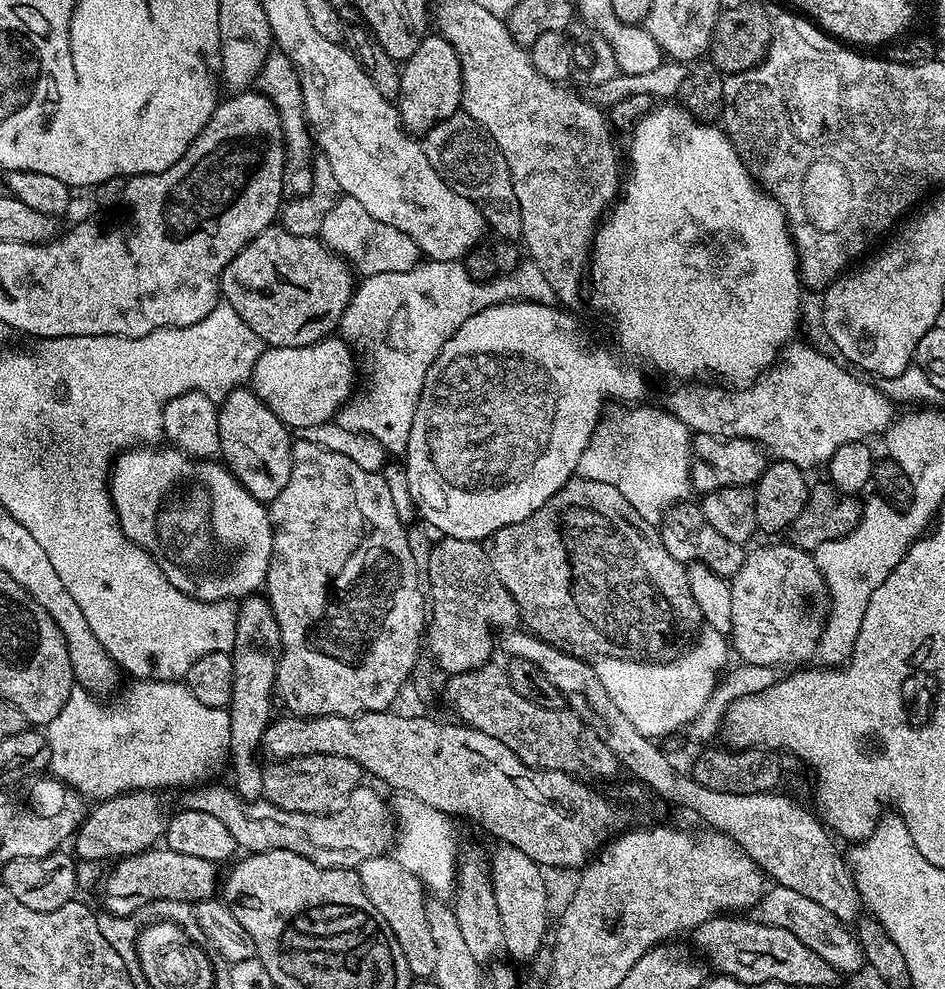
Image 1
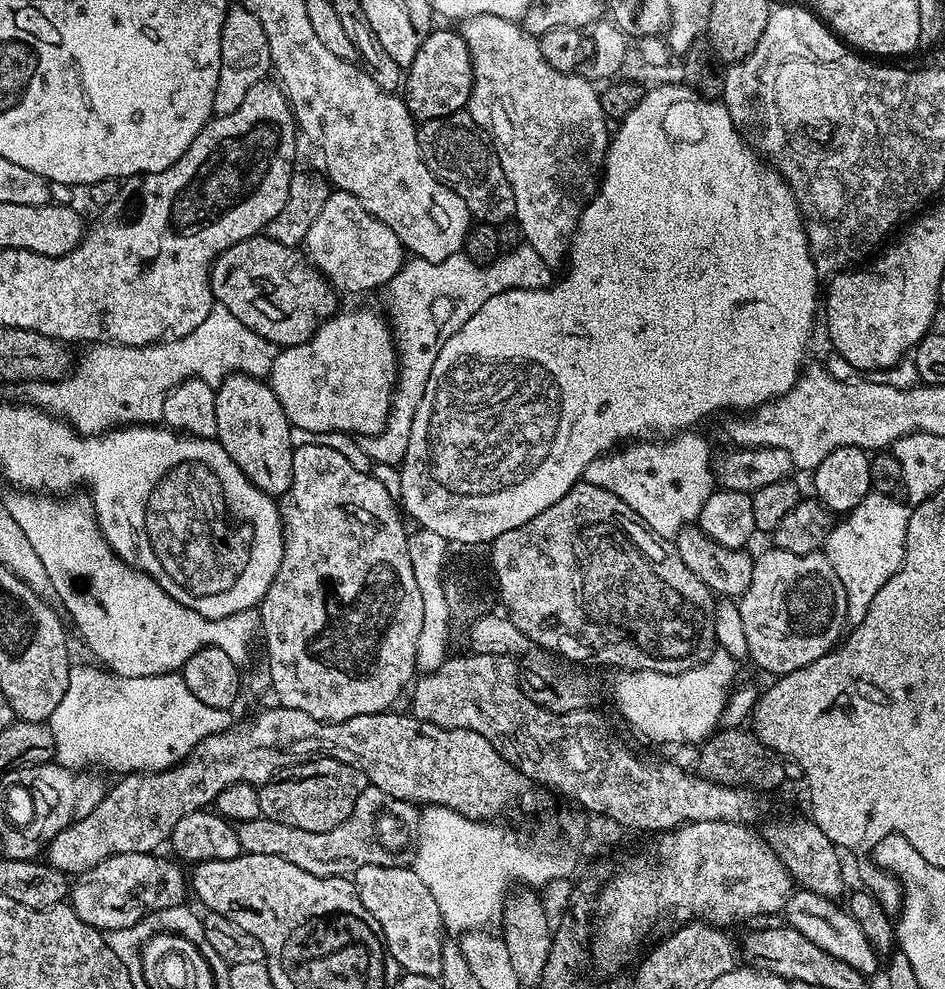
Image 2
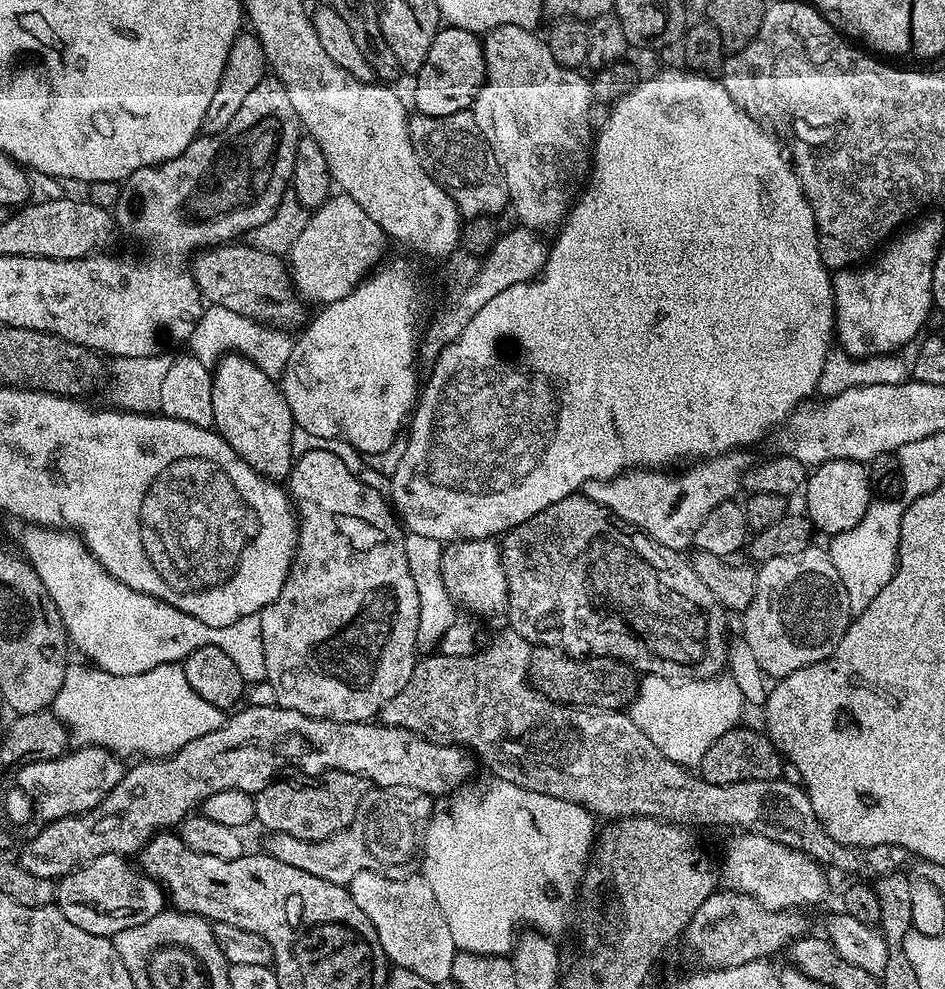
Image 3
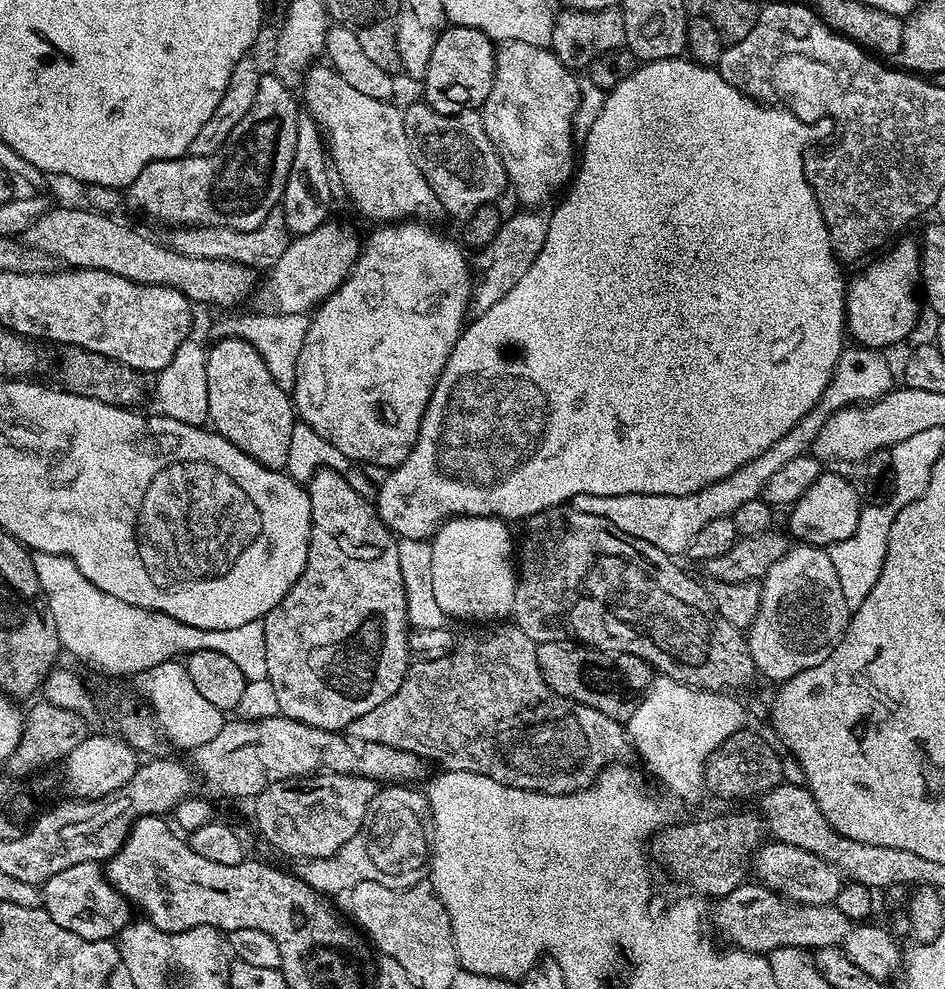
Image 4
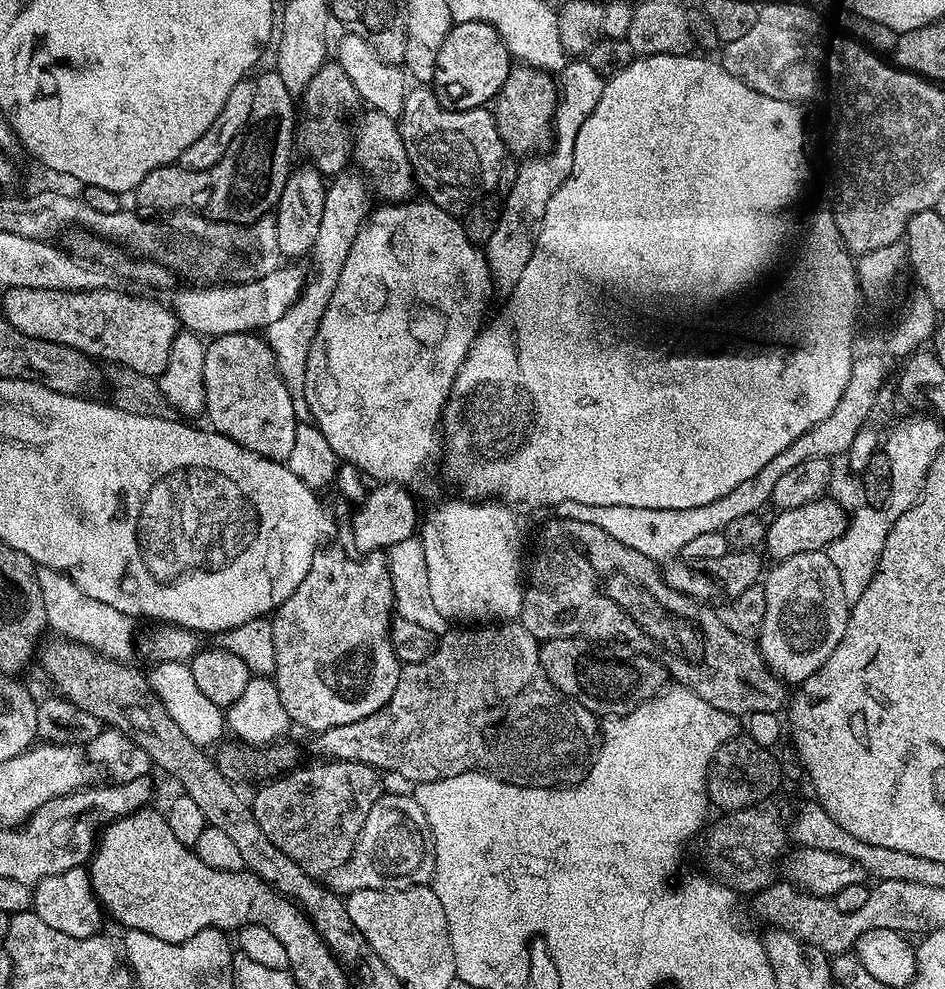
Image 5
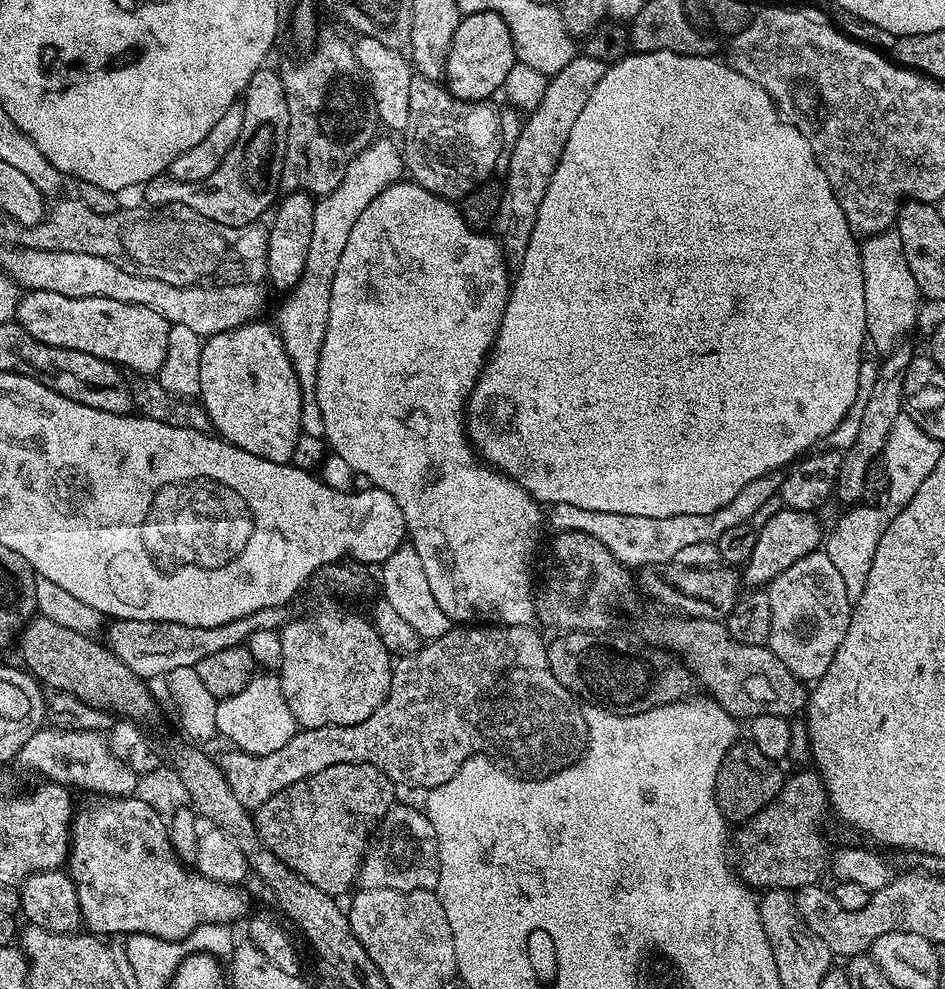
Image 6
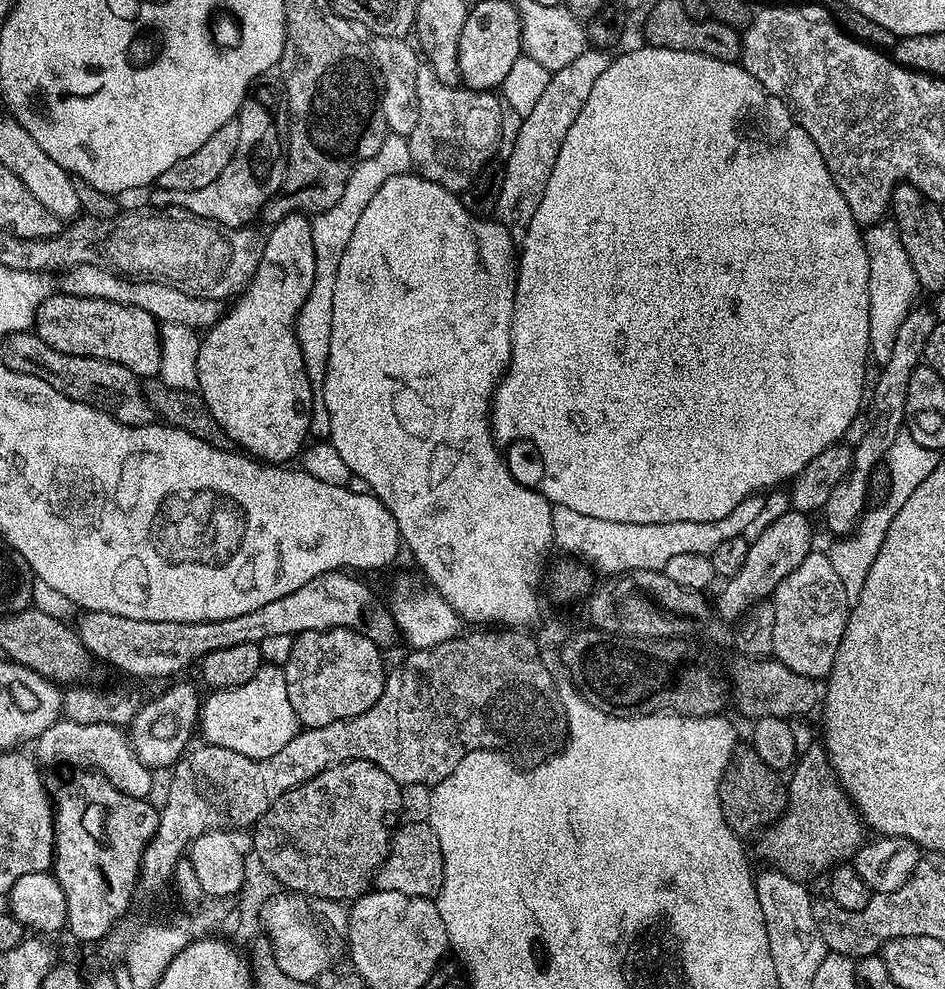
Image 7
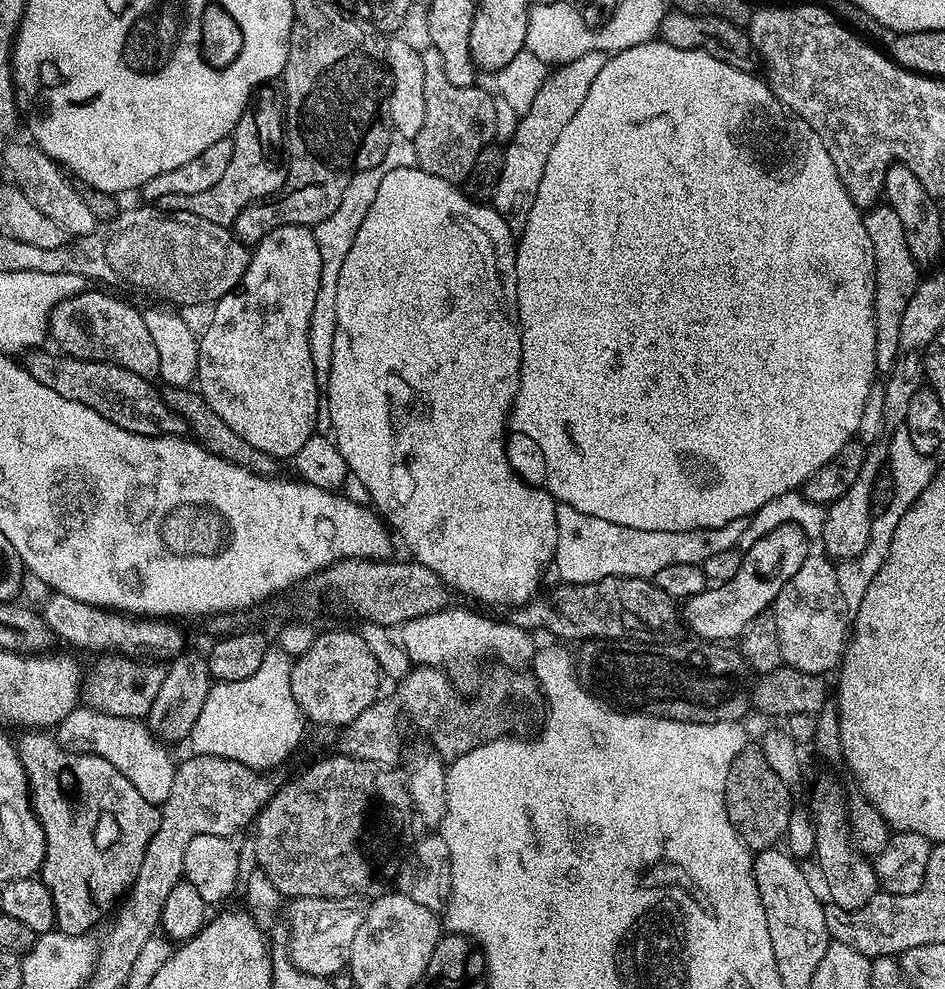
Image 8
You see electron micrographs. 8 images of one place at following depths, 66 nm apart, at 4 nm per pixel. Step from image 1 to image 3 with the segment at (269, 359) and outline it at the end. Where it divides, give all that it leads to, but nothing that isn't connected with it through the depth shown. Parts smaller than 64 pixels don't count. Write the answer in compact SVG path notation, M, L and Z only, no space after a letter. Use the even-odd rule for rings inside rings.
M392 260L381 263L371 274L364 277L358 287L346 298L342 298L333 304L323 305L316 317L307 321L304 333L295 337L292 345L290 360L286 362L284 375L279 377L278 383L280 391L284 393L286 402L290 406L295 427L306 430L306 434L317 436L318 438L330 438L331 440L341 440L350 446L354 446L360 453L367 454L369 457L379 452L384 452L391 444L397 443L396 436L409 423L410 417L416 407L418 393L422 387L421 377L416 377L416 364L418 365L418 345L422 340L422 324L420 319L424 316L424 288L419 284L420 276L416 273L416 268L412 264L407 264L404 260Z

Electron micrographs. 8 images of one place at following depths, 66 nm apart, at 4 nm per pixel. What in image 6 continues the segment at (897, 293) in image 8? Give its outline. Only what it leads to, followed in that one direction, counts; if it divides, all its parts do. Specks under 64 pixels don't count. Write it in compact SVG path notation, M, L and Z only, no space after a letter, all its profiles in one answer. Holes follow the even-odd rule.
M895 229L867 237L861 243L863 290L865 291L866 338L880 352L888 355L914 326L922 297L910 266L906 265L901 236Z

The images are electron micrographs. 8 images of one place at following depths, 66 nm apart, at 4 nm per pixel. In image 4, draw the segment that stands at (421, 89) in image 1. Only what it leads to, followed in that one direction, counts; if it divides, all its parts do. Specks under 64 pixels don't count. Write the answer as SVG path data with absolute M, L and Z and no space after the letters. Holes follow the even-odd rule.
M466 26L445 27L443 34L434 42L434 51L430 54L430 66L426 66L426 74L422 81L424 87L423 103L429 104L438 114L458 114L479 109L492 89L496 73L497 45L482 30L474 30Z

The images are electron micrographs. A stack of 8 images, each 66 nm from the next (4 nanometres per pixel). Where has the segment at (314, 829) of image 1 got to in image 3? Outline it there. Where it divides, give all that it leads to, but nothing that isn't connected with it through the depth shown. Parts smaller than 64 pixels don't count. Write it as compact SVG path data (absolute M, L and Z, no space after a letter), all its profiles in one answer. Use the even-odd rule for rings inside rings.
M372 786L362 798L352 825L344 831L325 840L303 840L290 834L273 832L263 837L263 851L278 858L278 862L286 862L286 866L306 870L306 874L314 874L314 878L335 884L346 886L354 874L363 872L380 872L383 876L403 880L413 875L421 863L424 833L428 831L433 807L433 797L410 790L410 786Z

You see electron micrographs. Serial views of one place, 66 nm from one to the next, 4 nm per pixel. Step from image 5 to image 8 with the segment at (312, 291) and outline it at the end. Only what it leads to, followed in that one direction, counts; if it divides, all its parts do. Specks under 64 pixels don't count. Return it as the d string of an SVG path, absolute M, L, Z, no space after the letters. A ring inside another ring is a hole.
M393 138L386 150L386 158L382 158L382 162L370 170L356 172L354 178L350 178L342 194L342 202L338 202L334 214L315 225L318 254L322 254L322 278L318 302L314 302L314 314L310 314L310 358L314 361L314 374L321 390L328 387L330 362L334 359L334 330L338 322L338 274L342 274L342 262L346 262L346 254L350 254L350 246L354 246L354 234L358 234L358 226L362 226L362 218L366 218L366 210L370 210L370 205L374 202L374 194L378 194L378 182L382 182L390 170L414 167L417 167L415 143Z

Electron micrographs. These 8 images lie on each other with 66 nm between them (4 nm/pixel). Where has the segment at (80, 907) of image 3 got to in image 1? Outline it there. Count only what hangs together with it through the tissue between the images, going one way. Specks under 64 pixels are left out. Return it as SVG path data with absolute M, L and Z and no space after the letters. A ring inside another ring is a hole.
M153 846L146 852L126 856L115 861L112 873L105 875L105 913L113 916L131 916L148 907L154 900L173 900L185 906L194 906L199 900L210 900L218 892L217 865L206 858L190 858L167 846Z

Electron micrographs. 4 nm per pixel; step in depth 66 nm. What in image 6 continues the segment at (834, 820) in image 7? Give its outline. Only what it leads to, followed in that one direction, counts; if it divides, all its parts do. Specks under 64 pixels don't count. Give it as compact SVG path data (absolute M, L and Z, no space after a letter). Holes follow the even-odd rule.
M809 770L809 772L796 772L792 777L789 775L775 800L770 801L743 826L735 829L734 852L735 855L736 852L740 855L740 864L738 860L740 879L753 890L770 888L795 890L817 883L821 879L819 876L826 872L830 864L830 848L824 845L824 836L820 833L820 823L823 822L824 815L829 815L829 812L828 791L824 788L819 772Z

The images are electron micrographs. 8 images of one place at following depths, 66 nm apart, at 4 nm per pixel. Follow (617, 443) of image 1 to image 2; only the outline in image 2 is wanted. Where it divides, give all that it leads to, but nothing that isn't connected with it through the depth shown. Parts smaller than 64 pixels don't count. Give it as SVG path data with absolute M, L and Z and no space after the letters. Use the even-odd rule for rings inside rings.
M699 431L678 432L659 442L632 442L586 466L583 483L610 490L652 532L674 538L684 528L699 521L706 498L714 491L714 456Z

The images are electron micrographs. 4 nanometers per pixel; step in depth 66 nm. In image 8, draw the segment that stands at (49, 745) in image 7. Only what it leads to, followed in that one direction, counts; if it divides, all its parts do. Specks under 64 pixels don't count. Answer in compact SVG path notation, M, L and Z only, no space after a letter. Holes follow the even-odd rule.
M77 706L56 725L54 735L64 747L71 748L73 752L89 752L91 756L106 758L106 762L110 762L118 774L134 782L138 794L142 794L146 802L157 806L163 804L170 794L170 786L174 786L177 761L172 760L168 753L169 745L144 720L118 718L114 714L102 714L93 708Z

